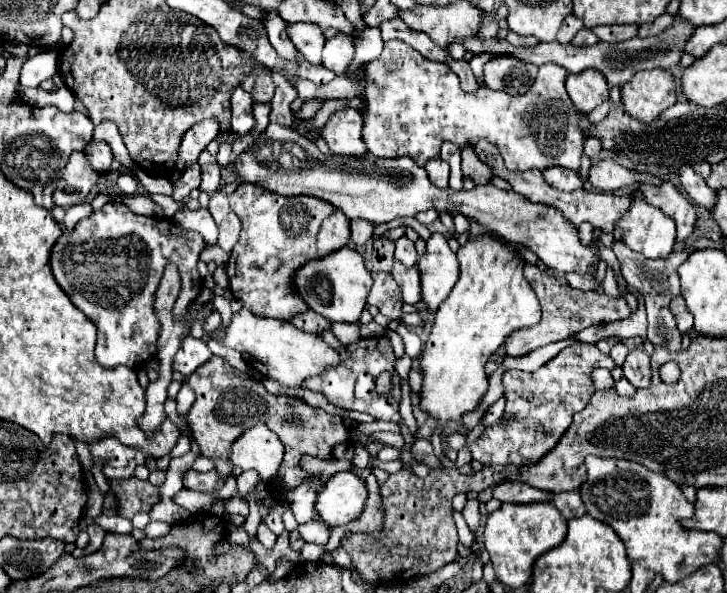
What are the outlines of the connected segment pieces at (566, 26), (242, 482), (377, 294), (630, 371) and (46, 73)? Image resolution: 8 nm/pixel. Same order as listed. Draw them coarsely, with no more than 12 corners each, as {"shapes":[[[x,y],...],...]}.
{"shapes":[[[569,14],[557,33],[557,41],[567,44],[581,28],[577,16]],[[255,470],[237,476],[237,492],[247,494],[259,482]],[[373,274],[367,304],[391,320],[401,316],[401,288]],[[635,346],[623,362],[623,376],[635,386],[651,382],[649,354]],[[57,52],[37,54],[21,70],[21,86],[57,76]]]}

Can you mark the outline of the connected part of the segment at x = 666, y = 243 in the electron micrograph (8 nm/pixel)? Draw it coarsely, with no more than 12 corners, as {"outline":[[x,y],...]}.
{"outline":[[639,190],[613,236],[645,258],[667,258],[675,222]]}

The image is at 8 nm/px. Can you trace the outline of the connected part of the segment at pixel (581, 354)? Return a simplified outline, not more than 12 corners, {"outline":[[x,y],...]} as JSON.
{"outline":[[575,342],[537,372],[507,370],[503,420],[469,450],[533,464],[591,400],[617,364]]}

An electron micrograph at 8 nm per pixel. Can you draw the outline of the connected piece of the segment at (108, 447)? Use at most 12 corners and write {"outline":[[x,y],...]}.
{"outline":[[117,438],[89,444],[92,458],[110,480],[127,480],[147,462],[143,450]]}

